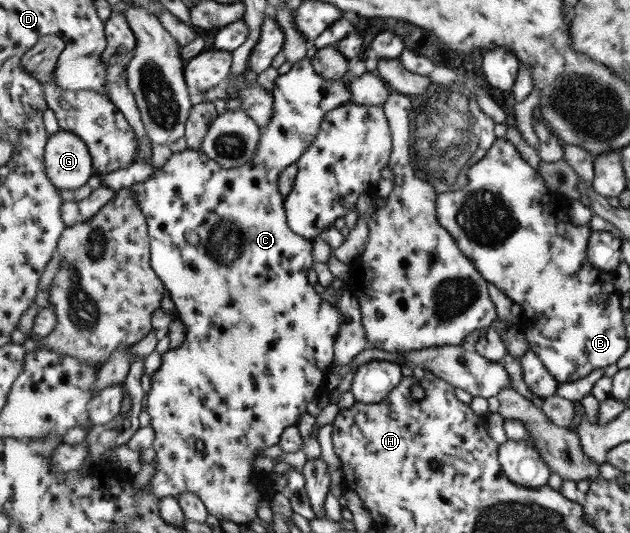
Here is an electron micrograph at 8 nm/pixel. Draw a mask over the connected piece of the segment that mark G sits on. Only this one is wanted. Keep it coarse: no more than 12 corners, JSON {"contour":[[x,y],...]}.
{"contour":[[64,129],[48,139],[47,175],[76,190],[96,174],[87,142]]}

